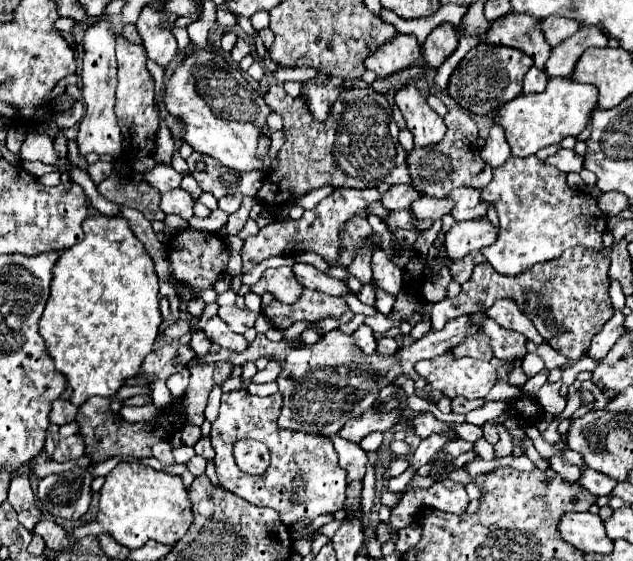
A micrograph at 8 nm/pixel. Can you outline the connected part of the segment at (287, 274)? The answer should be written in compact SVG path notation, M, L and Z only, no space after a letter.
M277 267L277 269L267 269L263 273L263 289L271 291L273 297L281 303L295 303L301 297L301 283L297 283L297 277L293 275L291 267Z

